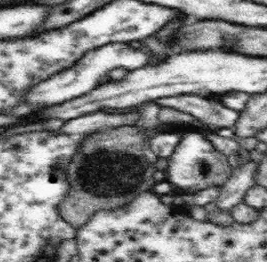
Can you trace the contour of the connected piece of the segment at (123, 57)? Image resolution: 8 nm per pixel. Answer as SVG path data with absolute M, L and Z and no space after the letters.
M128 41L106 43L103 47L88 51L87 54L83 55L83 59L79 59L79 62L75 63L74 67L51 77L41 86L35 87L35 93L31 93L31 98L27 99L26 103L49 107L75 101L75 99L82 98L83 95L87 95L87 93L91 93L97 87L105 84L105 77L115 69L125 68L129 72L148 66L148 53L143 49L136 49Z

